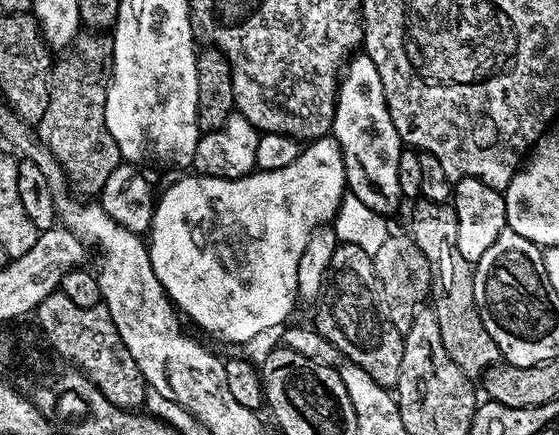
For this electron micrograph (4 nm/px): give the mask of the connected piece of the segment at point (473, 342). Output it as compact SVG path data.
M424 198L414 199L412 204L413 209L409 212L413 220L409 224L410 234L433 236L433 241L430 242L429 248L424 249L424 253L426 261L431 265L431 305L438 316L443 346L446 347L451 362L455 362L463 374L470 378L480 377L502 359L502 354L495 346L491 334L487 334L487 326L483 326L483 318L479 318L479 310L475 306L474 265L466 262L463 254L459 254L457 249L455 210L452 203L440 204Z

